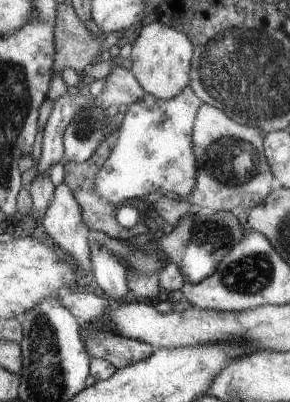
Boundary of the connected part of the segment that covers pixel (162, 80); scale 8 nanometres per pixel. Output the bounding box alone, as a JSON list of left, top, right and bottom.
[130,21,192,100]

